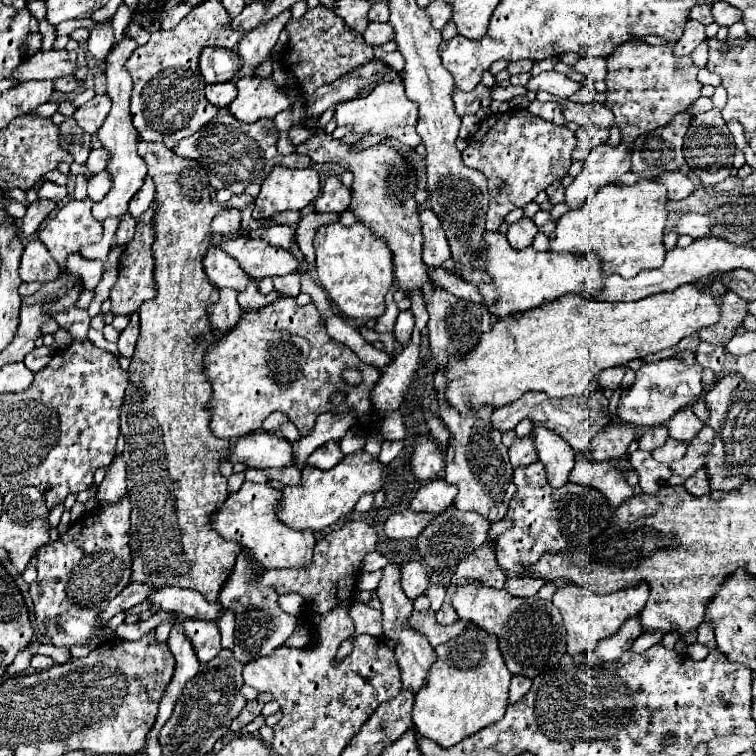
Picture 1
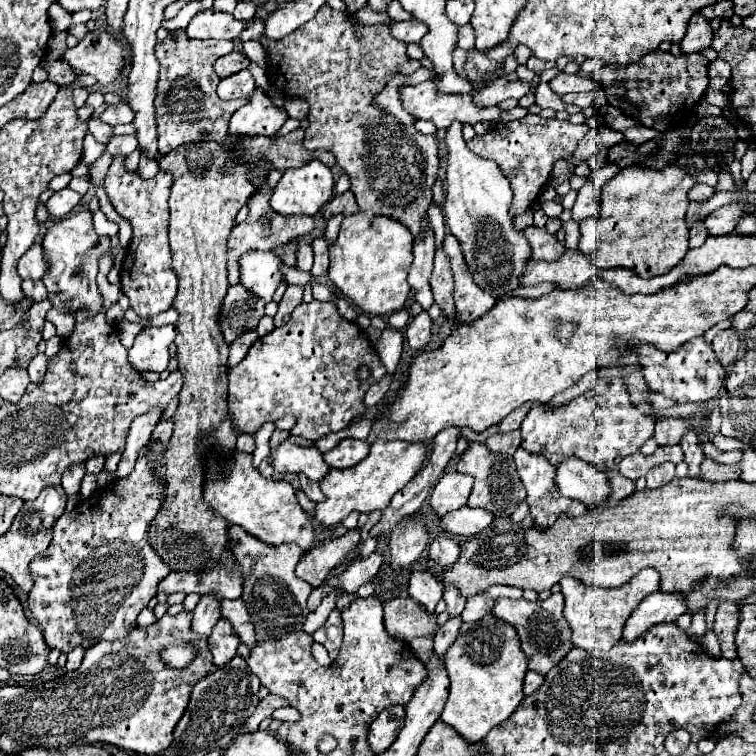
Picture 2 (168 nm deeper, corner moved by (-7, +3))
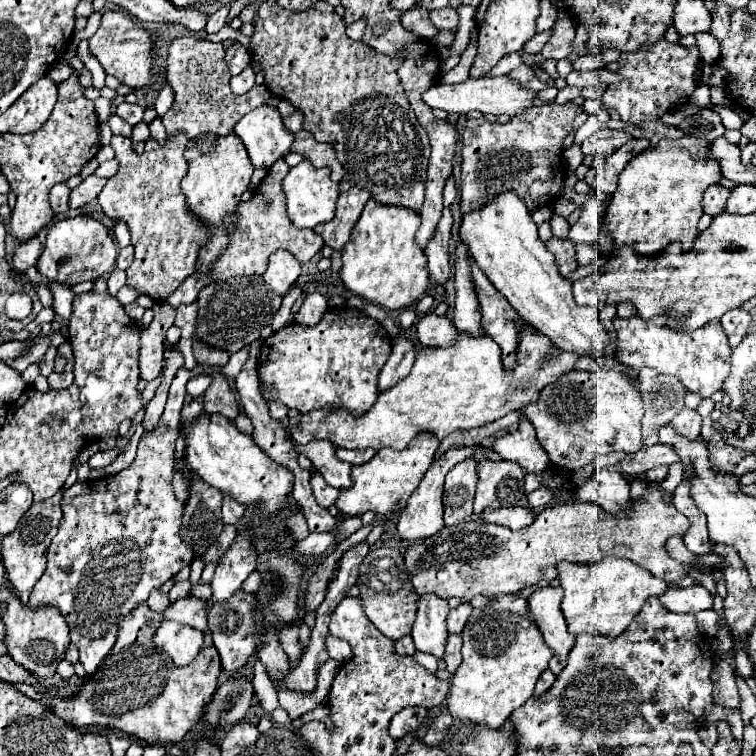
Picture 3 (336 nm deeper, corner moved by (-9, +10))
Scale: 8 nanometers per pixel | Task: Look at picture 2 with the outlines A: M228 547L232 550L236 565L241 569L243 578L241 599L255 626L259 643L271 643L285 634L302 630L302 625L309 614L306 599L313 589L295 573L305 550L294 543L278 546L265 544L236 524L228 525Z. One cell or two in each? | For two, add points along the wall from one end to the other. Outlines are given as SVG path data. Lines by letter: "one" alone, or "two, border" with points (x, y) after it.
A: one

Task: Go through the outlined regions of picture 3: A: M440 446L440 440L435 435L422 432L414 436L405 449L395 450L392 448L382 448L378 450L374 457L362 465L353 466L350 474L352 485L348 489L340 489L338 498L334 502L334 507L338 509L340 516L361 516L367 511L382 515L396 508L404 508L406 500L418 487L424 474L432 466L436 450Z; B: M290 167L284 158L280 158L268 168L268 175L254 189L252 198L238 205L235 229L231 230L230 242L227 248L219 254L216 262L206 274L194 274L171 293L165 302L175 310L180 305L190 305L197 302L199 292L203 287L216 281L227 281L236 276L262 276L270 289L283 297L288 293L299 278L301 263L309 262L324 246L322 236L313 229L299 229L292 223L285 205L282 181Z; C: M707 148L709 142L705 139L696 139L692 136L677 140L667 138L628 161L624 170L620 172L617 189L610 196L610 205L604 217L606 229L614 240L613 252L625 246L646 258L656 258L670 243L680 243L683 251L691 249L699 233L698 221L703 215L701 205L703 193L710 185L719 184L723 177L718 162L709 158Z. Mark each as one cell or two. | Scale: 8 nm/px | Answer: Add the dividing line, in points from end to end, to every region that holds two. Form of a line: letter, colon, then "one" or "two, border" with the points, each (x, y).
A: one
B: two, border (300, 264), (288, 251), (278, 248), (269, 255), (265, 270), (260, 275)
C: one

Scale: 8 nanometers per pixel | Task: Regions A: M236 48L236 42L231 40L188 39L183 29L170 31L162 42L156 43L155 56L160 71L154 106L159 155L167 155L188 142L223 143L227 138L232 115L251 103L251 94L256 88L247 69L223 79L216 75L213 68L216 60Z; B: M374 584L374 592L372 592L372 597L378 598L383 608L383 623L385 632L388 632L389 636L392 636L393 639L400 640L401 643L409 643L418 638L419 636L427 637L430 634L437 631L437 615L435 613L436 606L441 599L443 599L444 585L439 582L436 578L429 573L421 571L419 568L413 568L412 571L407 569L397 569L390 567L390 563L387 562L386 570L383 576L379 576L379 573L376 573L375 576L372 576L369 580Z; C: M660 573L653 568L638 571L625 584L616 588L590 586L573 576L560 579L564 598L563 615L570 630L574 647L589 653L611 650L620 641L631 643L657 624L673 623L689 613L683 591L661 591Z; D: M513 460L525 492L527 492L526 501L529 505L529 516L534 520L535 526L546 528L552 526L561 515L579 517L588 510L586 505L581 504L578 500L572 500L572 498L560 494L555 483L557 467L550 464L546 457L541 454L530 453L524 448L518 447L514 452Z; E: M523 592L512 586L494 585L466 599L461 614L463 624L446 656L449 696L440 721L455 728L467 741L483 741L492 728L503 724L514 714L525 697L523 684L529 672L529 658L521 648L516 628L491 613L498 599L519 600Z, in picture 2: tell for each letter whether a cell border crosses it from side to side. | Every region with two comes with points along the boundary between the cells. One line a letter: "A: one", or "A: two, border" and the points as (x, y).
A: two, border (219, 79), (216, 93), (221, 99), (227, 100), (245, 95), (250, 96)
B: two, border (411, 571), (405, 586), (405, 592), (429, 614), (435, 614)
C: two, border (660, 591), (656, 590), (649, 594), (629, 616), (623, 627), (622, 640)
D: one
E: two, border (490, 613), (486, 613), (477, 620), (463, 622)

